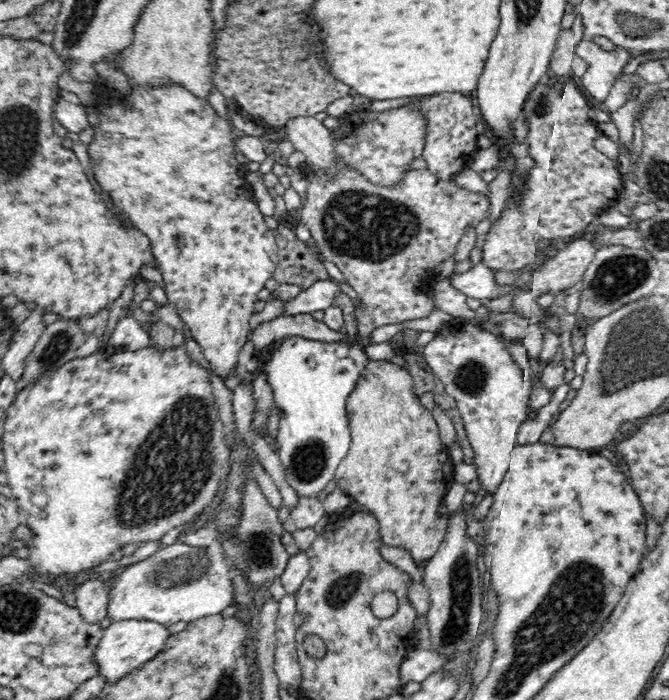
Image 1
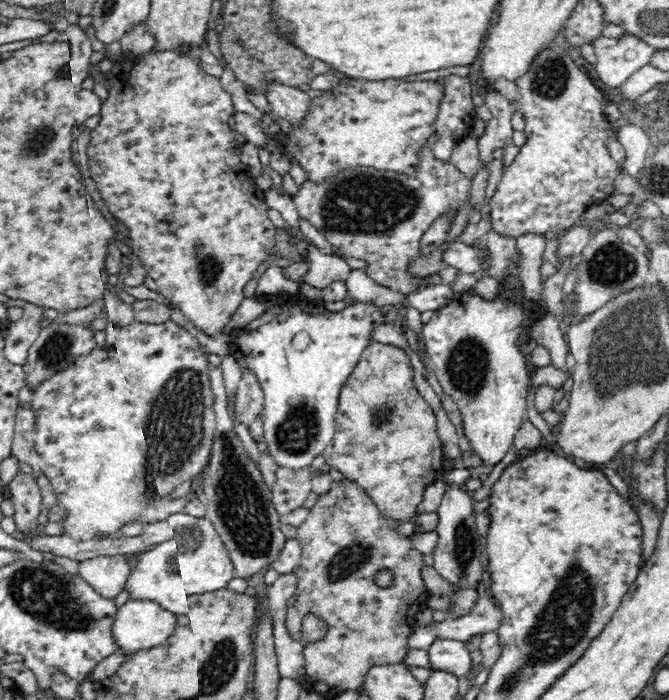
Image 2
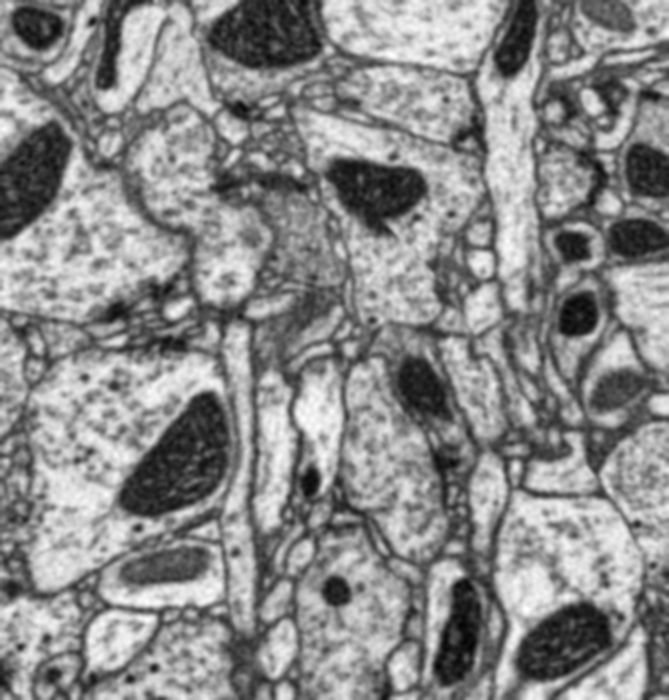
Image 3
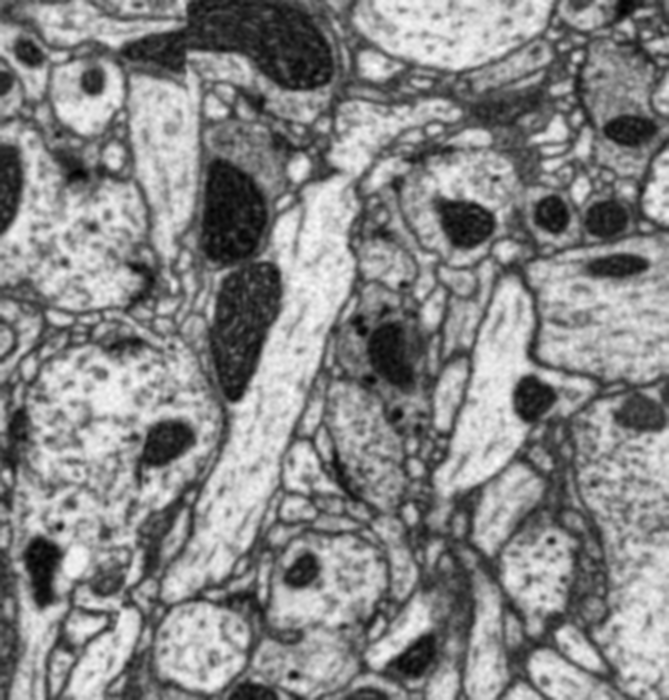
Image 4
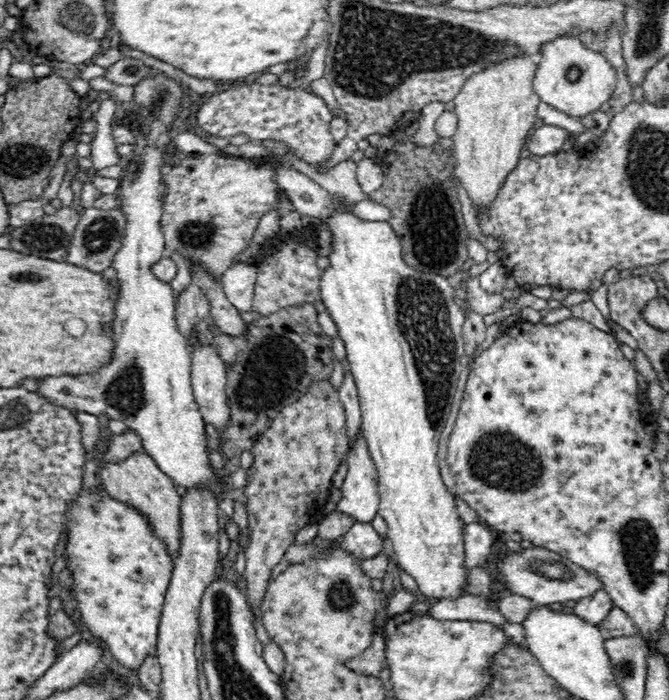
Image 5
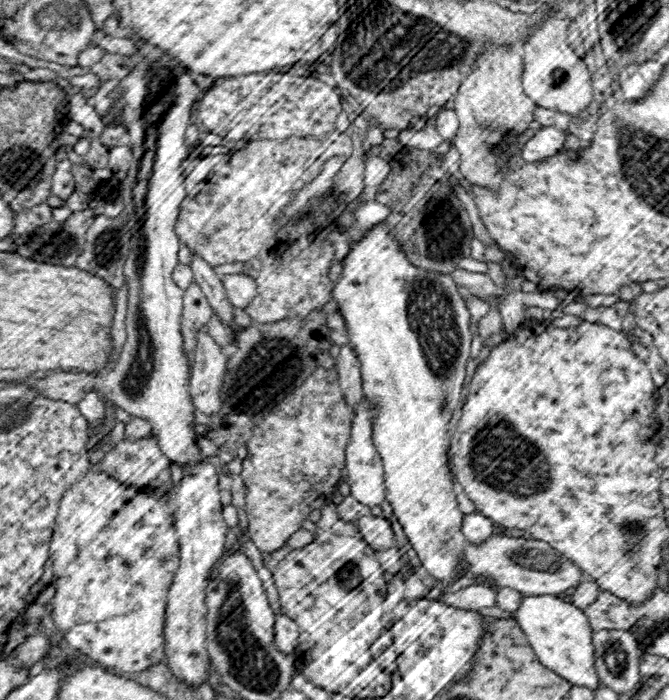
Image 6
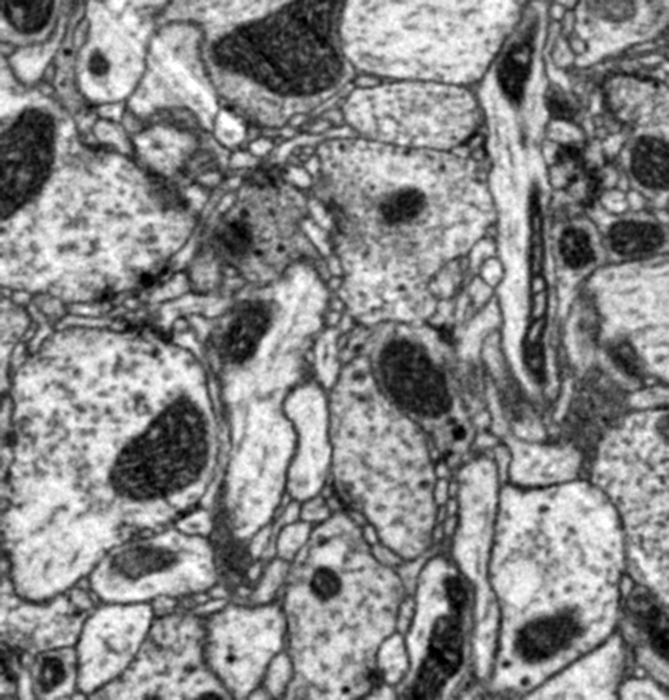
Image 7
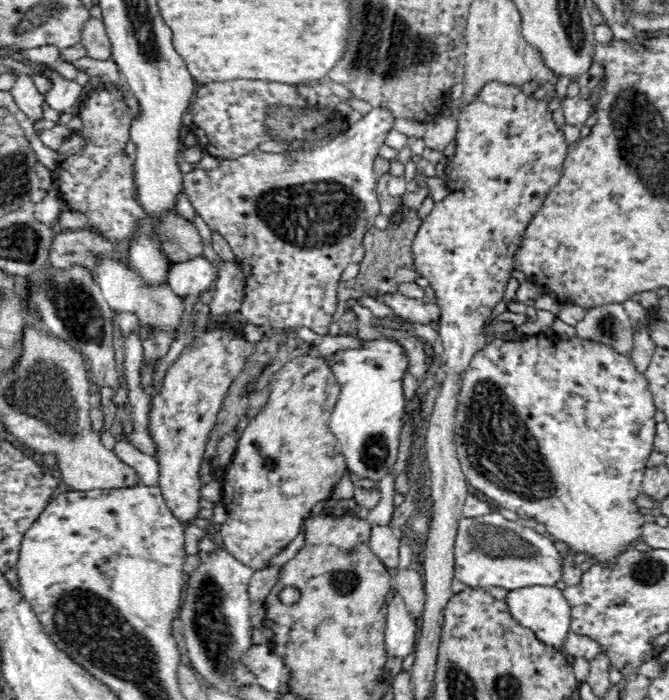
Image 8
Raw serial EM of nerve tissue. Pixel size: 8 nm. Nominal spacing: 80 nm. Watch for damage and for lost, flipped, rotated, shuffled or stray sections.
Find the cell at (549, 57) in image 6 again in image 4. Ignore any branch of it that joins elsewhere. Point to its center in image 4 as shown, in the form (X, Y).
(85, 95)

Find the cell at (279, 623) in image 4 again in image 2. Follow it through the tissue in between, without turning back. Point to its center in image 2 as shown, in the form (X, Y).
(346, 540)

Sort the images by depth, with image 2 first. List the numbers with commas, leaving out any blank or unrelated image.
2, 1, 8, 3, 7, 6, 5, 4

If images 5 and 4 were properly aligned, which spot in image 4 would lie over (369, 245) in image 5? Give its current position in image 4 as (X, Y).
(303, 237)

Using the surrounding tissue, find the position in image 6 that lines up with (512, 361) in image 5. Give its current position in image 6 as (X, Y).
(525, 362)

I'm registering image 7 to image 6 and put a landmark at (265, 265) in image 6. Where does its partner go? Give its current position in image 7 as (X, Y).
(408, 262)

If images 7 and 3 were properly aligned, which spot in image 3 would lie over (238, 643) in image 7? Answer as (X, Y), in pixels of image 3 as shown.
(244, 655)

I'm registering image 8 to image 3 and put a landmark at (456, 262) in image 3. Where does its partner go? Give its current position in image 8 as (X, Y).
(217, 278)

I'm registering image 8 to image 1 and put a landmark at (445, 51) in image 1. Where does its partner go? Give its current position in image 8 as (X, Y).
(225, 39)

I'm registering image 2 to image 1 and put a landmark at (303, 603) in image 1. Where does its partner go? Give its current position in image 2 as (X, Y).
(298, 580)

